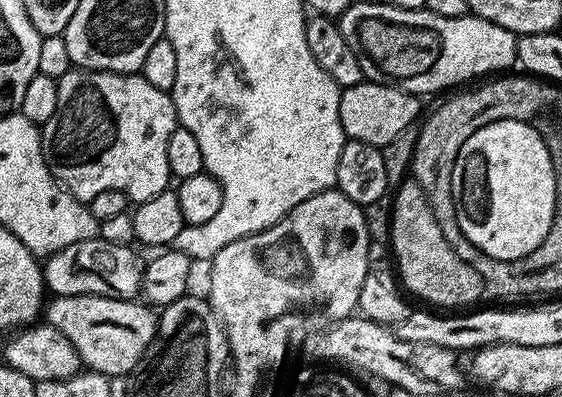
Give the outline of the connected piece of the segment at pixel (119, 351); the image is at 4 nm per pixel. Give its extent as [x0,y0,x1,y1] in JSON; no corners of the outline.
[46,296,157,378]

